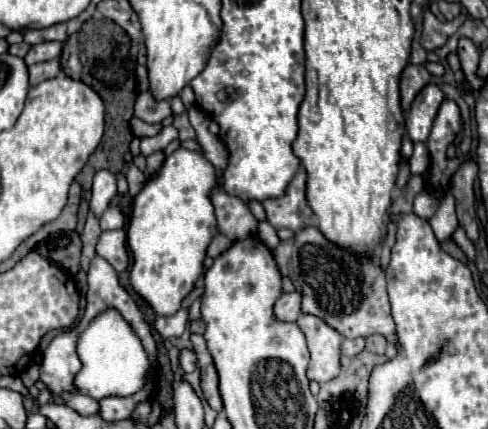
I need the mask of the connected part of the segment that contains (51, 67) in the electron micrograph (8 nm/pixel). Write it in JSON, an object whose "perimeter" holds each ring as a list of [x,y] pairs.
{"perimeter":[[[54,58],[50,62],[40,62],[40,64],[30,66],[28,72],[30,72],[30,86],[38,86],[40,82],[44,82],[48,78],[58,76],[62,72],[62,68],[60,68],[60,60]]]}

